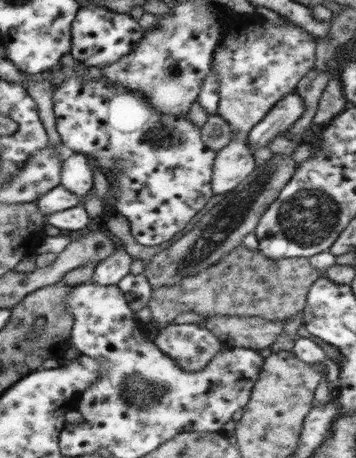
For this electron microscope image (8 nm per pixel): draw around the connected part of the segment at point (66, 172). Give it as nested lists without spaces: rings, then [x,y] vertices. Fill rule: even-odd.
[[[69,153],[62,161],[60,184],[79,198],[84,198],[94,185],[94,168],[83,153]]]

